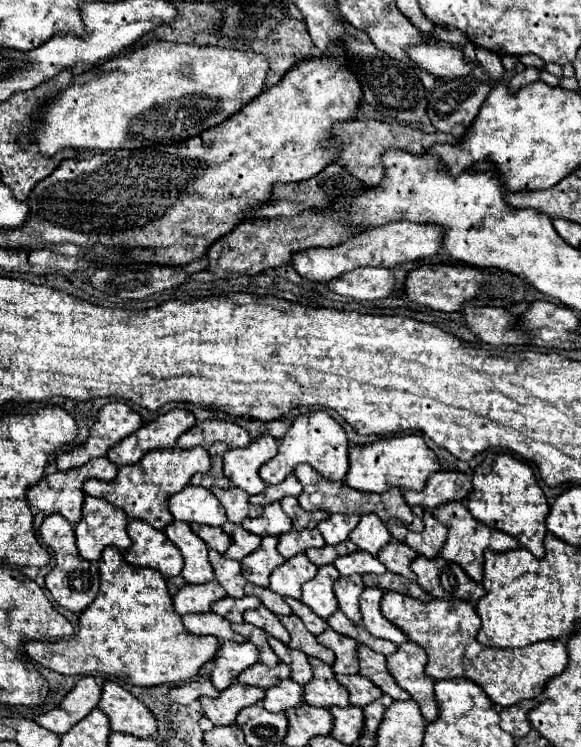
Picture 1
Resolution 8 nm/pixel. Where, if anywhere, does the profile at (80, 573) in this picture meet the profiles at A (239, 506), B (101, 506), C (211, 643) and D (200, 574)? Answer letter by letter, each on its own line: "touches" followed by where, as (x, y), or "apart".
A: apart
B: touches (77, 548)
C: touches (98, 589)
D: apart

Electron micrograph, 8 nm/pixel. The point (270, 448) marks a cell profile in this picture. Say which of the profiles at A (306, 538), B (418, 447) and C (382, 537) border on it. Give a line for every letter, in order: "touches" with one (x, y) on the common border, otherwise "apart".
A: apart
B: apart
C: apart

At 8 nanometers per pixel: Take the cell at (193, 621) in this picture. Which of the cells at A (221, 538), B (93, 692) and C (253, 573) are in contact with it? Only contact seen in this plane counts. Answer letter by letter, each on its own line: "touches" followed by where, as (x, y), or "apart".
A: apart
B: apart
C: apart

